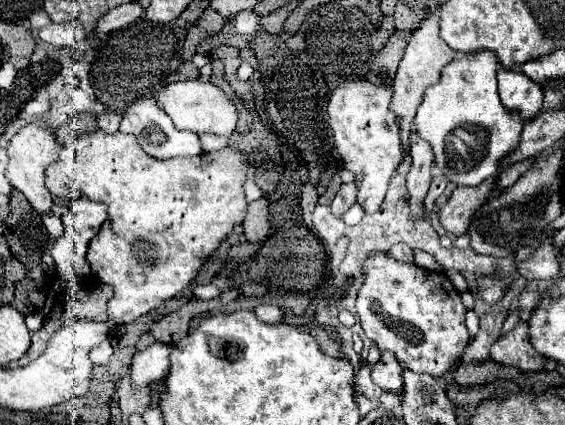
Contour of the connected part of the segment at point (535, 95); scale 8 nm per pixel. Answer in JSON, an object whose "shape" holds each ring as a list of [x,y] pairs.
{"shape":[[[505,68],[497,72],[497,80],[501,102],[509,112],[517,112],[523,122],[535,118],[541,112],[543,92],[537,82],[533,82],[519,70]]]}

